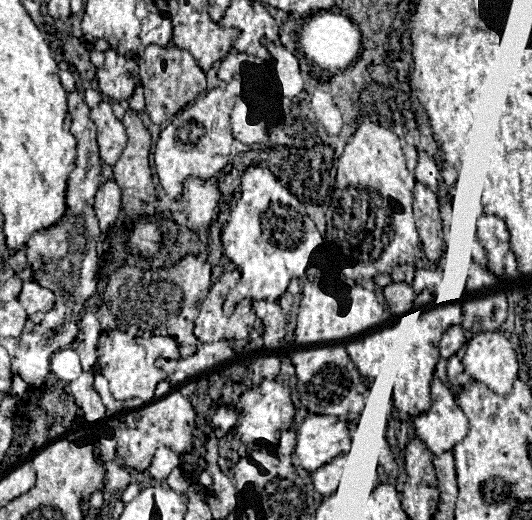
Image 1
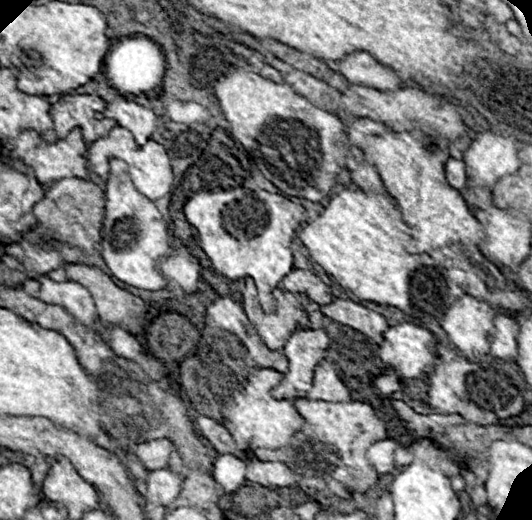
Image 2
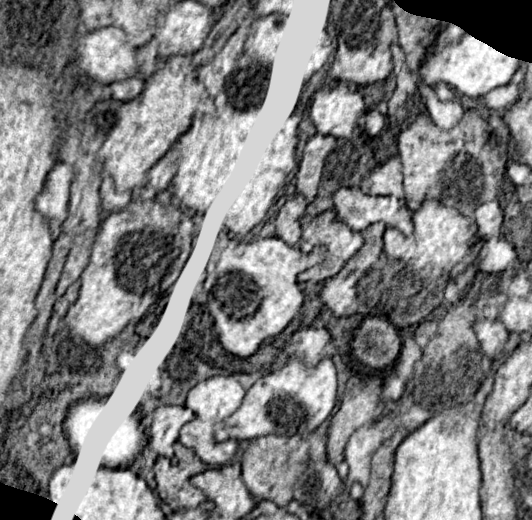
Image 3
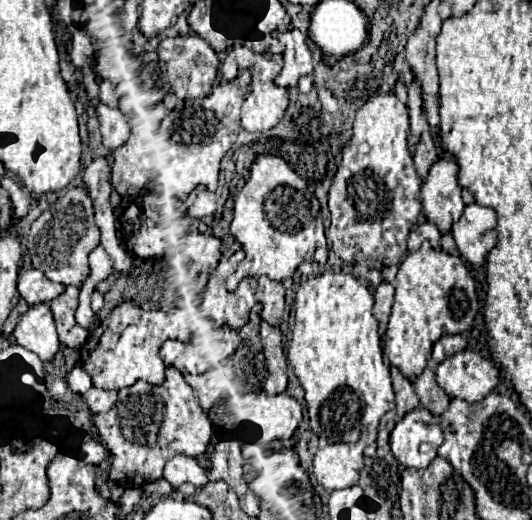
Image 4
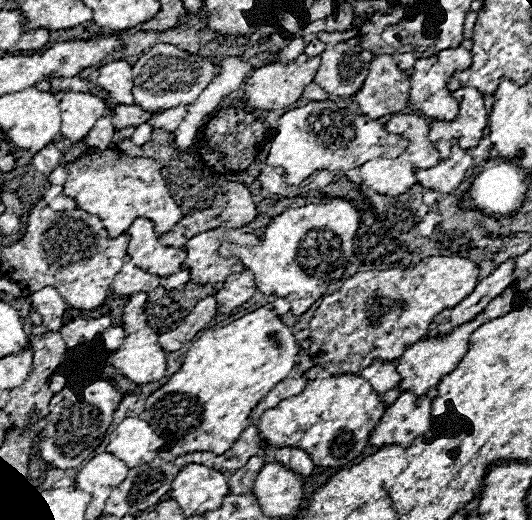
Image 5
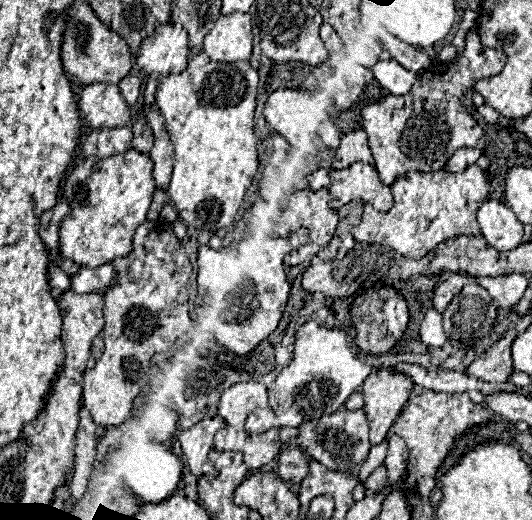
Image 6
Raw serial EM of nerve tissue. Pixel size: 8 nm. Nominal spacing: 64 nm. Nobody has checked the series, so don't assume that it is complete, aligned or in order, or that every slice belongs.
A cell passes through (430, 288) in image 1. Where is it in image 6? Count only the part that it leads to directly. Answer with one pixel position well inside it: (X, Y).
(87, 279)

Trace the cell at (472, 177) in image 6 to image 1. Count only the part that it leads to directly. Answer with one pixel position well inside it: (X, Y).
(128, 362)

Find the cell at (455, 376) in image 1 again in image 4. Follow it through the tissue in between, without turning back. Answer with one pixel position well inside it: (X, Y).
(435, 400)

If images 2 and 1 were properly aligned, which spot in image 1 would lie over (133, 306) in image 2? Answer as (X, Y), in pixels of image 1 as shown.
(142, 189)

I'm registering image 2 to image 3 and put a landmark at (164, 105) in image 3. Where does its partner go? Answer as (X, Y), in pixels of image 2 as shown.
(432, 203)

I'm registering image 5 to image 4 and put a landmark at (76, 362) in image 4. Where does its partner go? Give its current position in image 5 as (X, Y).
(76, 159)

